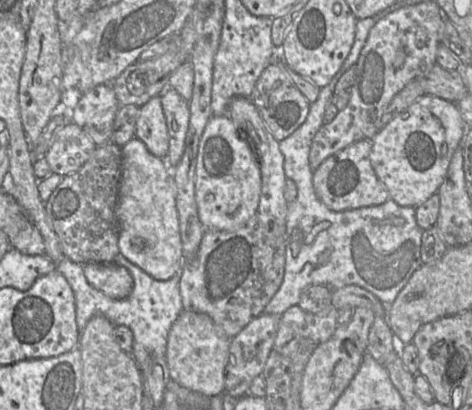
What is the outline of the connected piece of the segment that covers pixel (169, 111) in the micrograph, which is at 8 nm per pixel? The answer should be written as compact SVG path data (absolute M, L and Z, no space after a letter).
M167 87L161 95L161 104L162 104L163 112L165 115L166 125L167 125L168 134L169 134L168 155L166 158L161 158L161 159L166 159L166 161L169 165L169 169L173 169L174 167L177 166L177 164L181 160L181 157L184 152L185 139L186 139L186 134L187 134L189 119L190 119L189 101L185 100L175 89L171 88L171 87Z

